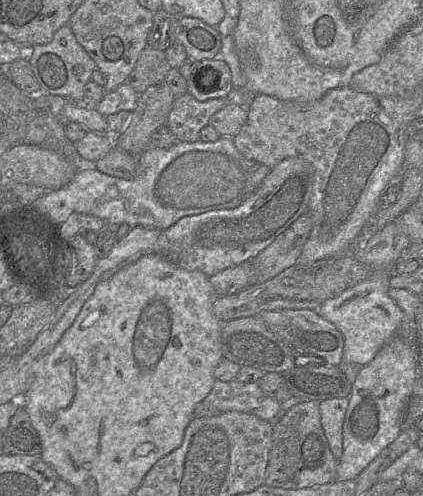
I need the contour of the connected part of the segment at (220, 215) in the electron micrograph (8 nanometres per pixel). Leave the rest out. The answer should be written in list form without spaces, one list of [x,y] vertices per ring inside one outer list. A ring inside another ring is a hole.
[[[287,158],[271,168],[253,195],[239,207],[186,216],[162,230],[153,253],[178,267],[197,270],[208,277],[247,262],[307,213],[313,182],[314,170],[308,161]]]

